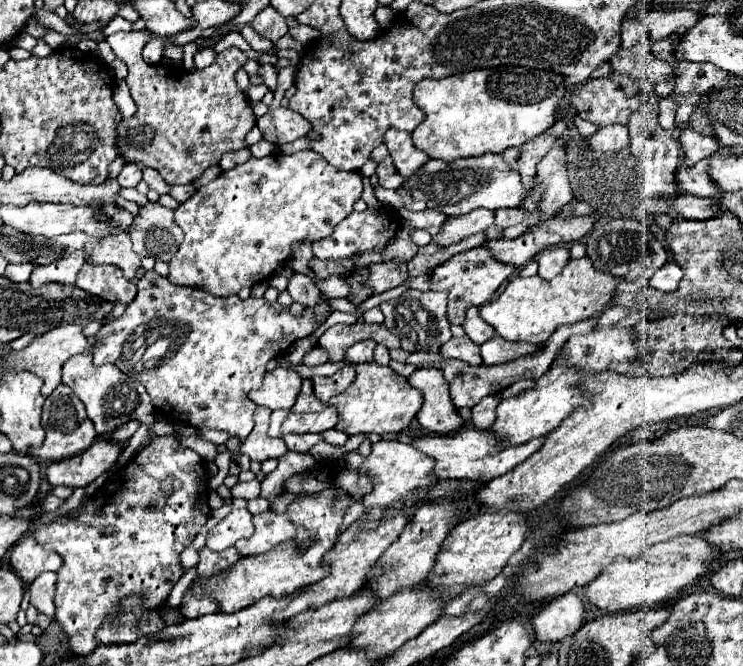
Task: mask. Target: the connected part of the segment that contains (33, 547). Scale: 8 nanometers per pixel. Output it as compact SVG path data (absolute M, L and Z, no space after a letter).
M26 536L10 550L10 564L28 586L36 580L38 574L46 570L58 572L62 566L62 558L56 552L44 550L32 536Z

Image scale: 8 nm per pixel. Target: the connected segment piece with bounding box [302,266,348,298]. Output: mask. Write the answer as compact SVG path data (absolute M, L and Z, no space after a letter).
M304 266L302 274L310 276L310 278L318 284L320 292L322 292L322 294L326 294L326 296L330 296L330 298L346 298L346 296L348 296L346 276L332 276L332 278L328 278L328 280L318 280L318 278L310 272L310 268L308 268L308 266Z

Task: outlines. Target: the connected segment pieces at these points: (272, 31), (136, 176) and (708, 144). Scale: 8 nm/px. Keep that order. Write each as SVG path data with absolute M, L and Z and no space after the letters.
M264 8L252 22L250 26L262 36L262 38L268 38L272 42L280 40L286 32L288 32L288 26L286 26L286 20L272 8Z
M126 164L118 176L120 186L136 186L142 180L142 170L136 164Z
M690 128L682 130L678 140L682 144L682 154L684 154L684 160L688 164L696 164L698 160L704 160L706 156L712 156L720 148L720 144L714 138L698 134Z

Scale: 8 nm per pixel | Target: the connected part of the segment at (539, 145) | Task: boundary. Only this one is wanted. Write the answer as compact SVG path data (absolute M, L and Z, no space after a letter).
M540 134L534 140L526 142L520 148L508 148L502 152L506 164L518 170L524 182L530 182L536 176L536 164L546 156L554 144L554 136Z

